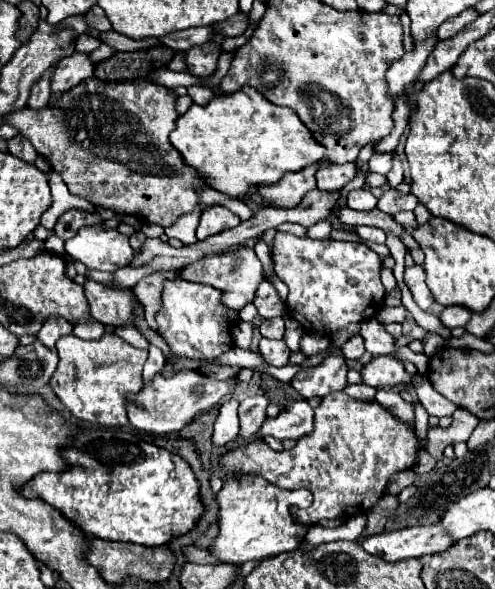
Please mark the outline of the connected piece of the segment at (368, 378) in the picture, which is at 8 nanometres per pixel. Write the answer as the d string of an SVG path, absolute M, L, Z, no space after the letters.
M374 357L364 369L362 379L366 385L382 389L382 387L394 387L394 385L412 385L416 375L408 375L404 369L404 363L396 357Z

